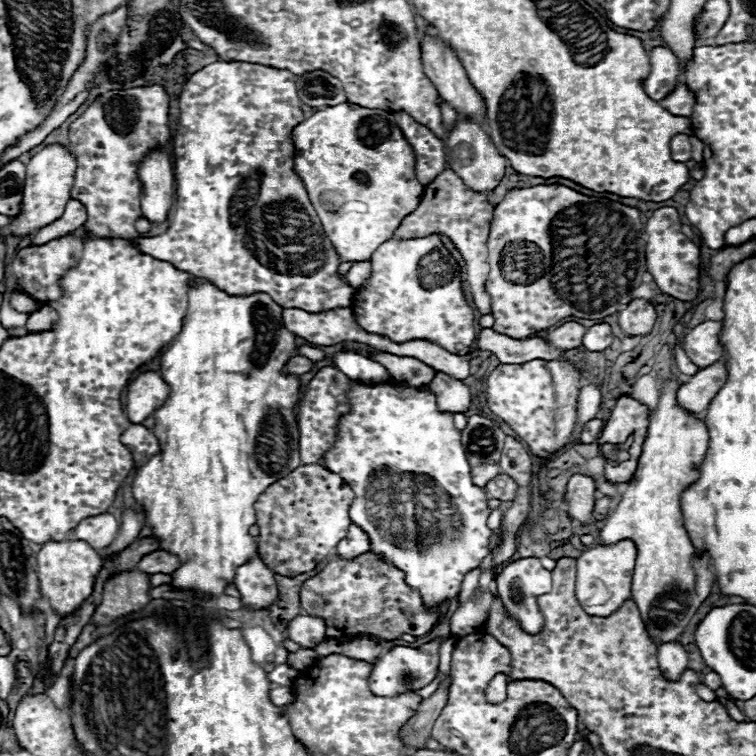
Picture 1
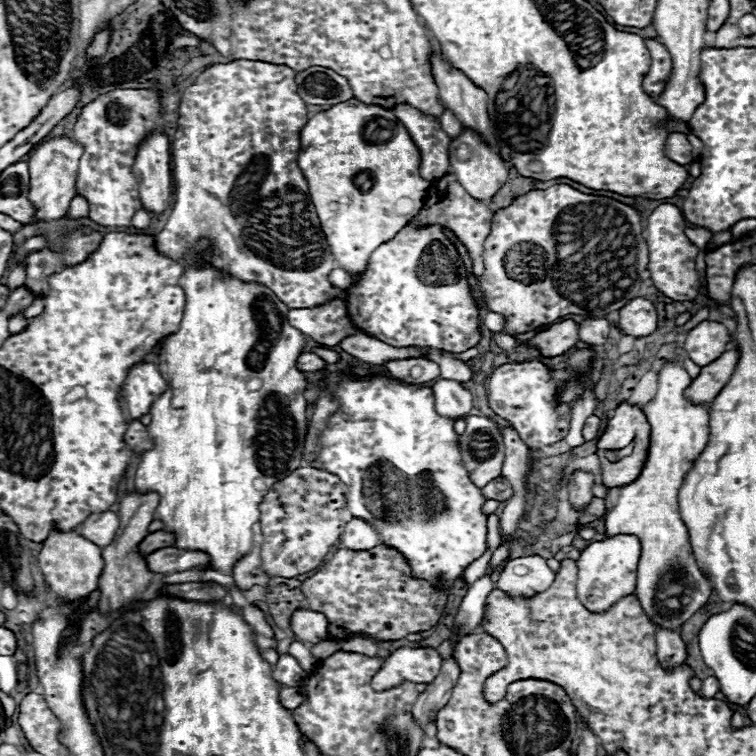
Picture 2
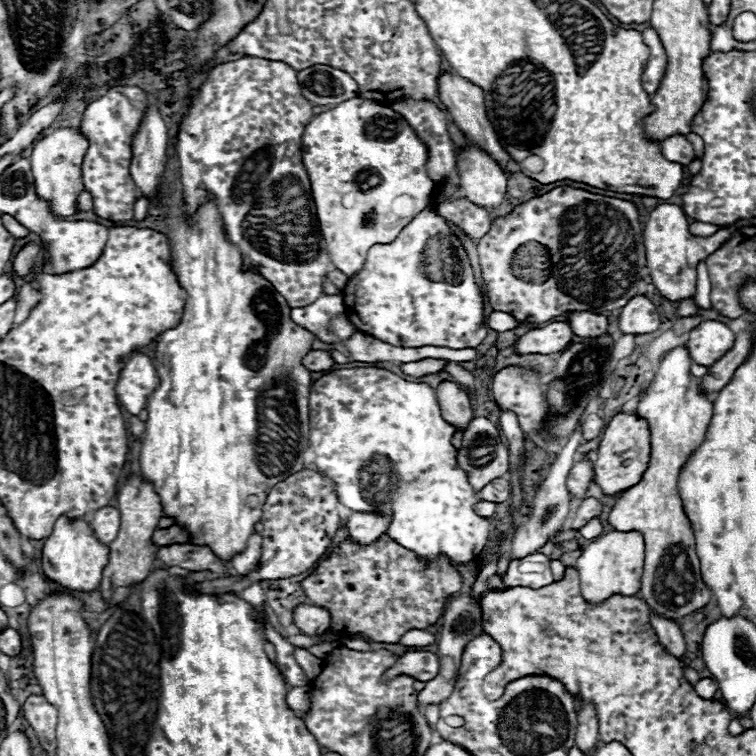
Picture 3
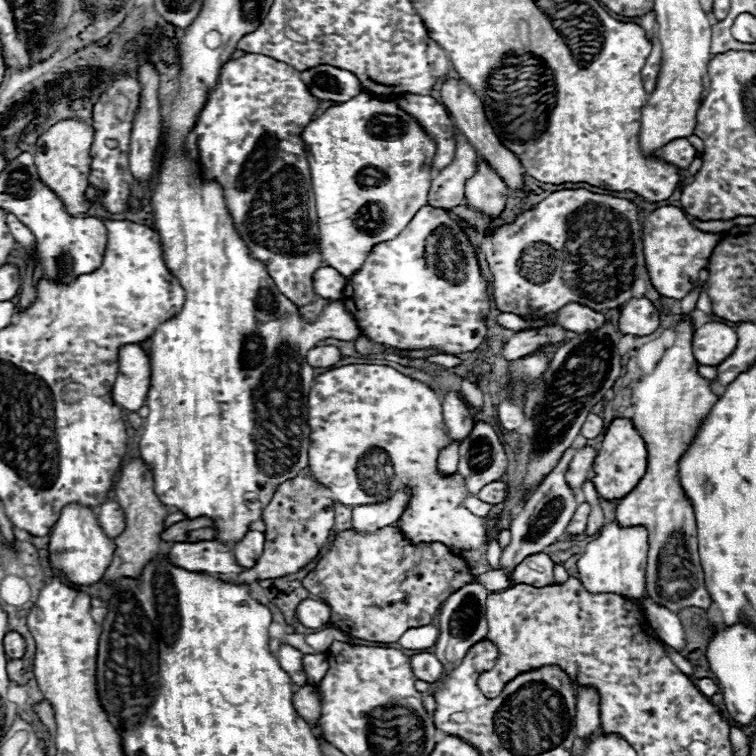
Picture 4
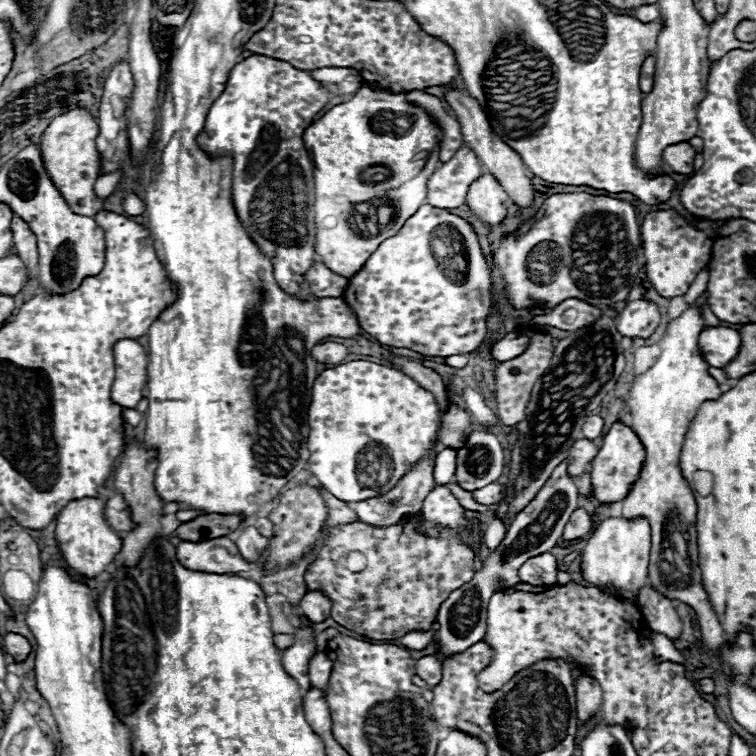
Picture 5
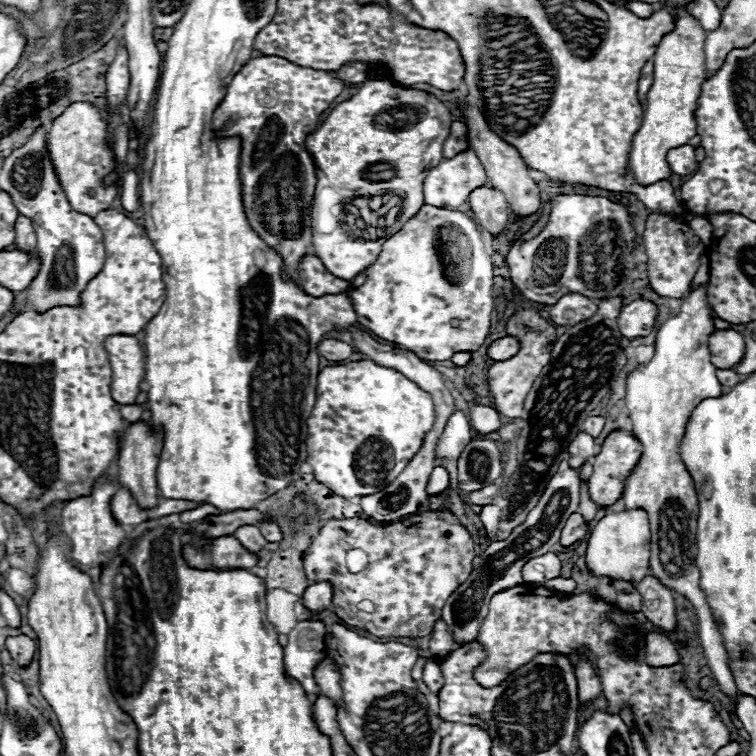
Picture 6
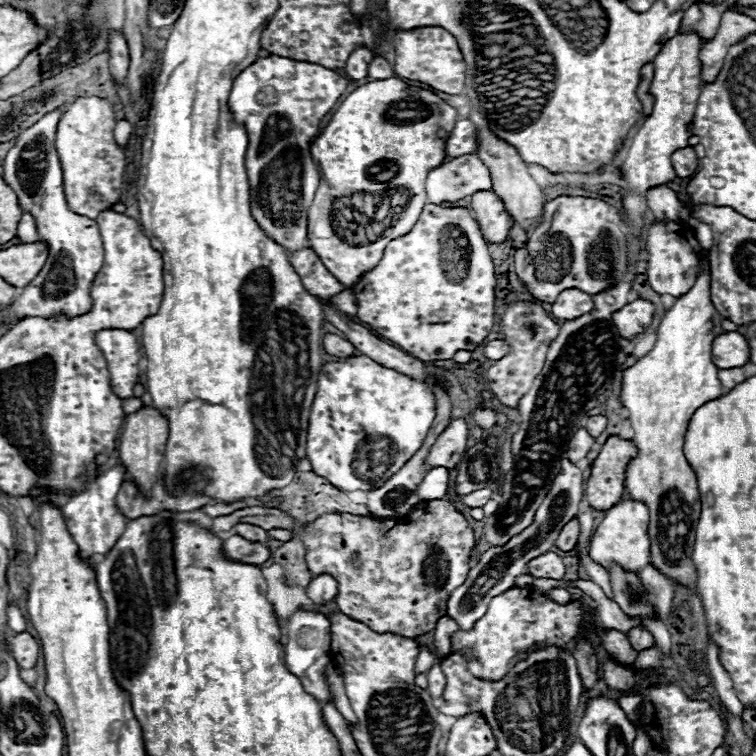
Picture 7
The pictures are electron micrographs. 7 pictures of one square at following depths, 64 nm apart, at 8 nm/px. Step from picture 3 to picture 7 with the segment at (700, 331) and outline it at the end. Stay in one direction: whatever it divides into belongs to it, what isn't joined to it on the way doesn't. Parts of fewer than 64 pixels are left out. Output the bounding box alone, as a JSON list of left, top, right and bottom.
[712,332,750,370]

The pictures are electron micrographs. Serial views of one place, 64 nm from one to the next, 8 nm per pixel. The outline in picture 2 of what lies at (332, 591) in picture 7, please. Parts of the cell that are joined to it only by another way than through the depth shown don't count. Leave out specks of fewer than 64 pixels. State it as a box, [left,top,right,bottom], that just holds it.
[290,610,328,644]

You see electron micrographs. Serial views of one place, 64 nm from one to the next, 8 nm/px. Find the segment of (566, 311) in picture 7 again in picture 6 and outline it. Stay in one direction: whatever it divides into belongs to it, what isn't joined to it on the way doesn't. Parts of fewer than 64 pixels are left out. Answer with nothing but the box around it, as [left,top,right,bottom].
[548,294,598,326]

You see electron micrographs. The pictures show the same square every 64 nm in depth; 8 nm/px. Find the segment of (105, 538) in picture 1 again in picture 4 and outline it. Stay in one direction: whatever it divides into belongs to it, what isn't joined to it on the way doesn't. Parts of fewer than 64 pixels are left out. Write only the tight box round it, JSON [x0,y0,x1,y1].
[98,500,124,538]

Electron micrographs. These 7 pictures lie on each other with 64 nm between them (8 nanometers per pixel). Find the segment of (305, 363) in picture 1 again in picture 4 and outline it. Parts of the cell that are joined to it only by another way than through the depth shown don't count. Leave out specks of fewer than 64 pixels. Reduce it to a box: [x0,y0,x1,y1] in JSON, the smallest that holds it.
[306,346,340,368]

